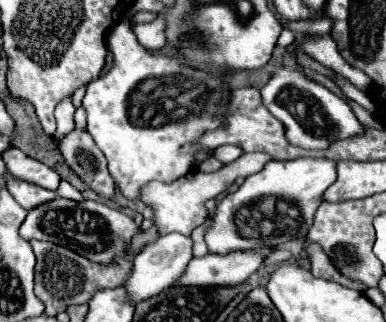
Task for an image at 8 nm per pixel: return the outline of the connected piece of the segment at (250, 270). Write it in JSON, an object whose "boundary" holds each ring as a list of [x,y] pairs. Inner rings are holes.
{"boundary":[[[275,247],[251,249],[251,251],[231,251],[227,255],[207,253],[205,257],[193,259],[177,285],[239,285],[259,271]]]}

